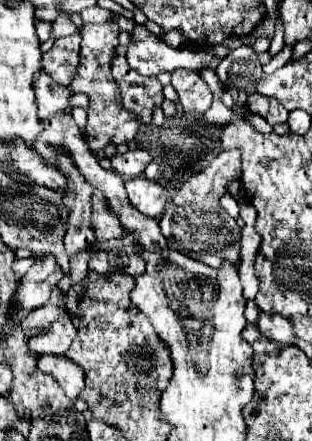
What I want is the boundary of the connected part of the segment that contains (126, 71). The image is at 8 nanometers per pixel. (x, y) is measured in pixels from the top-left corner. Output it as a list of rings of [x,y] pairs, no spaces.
[[[116,56],[112,60],[112,76],[120,86],[122,104],[126,110],[140,116],[142,122],[150,122],[152,108],[160,106],[164,100],[162,84],[156,78],[144,78],[134,72],[124,56]]]

